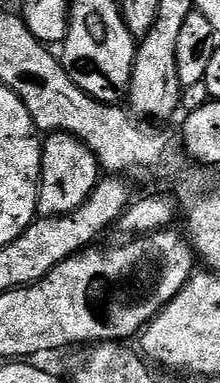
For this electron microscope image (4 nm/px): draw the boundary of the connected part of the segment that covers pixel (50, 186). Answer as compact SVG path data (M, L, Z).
M51 132L42 146L42 178L38 189L38 216L63 216L80 206L92 194L100 179L100 165L94 152L82 140L66 132Z

